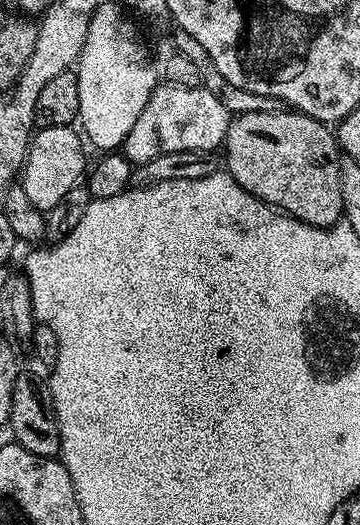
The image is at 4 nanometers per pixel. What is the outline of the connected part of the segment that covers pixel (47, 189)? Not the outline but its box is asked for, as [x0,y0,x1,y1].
[20,125,88,214]

